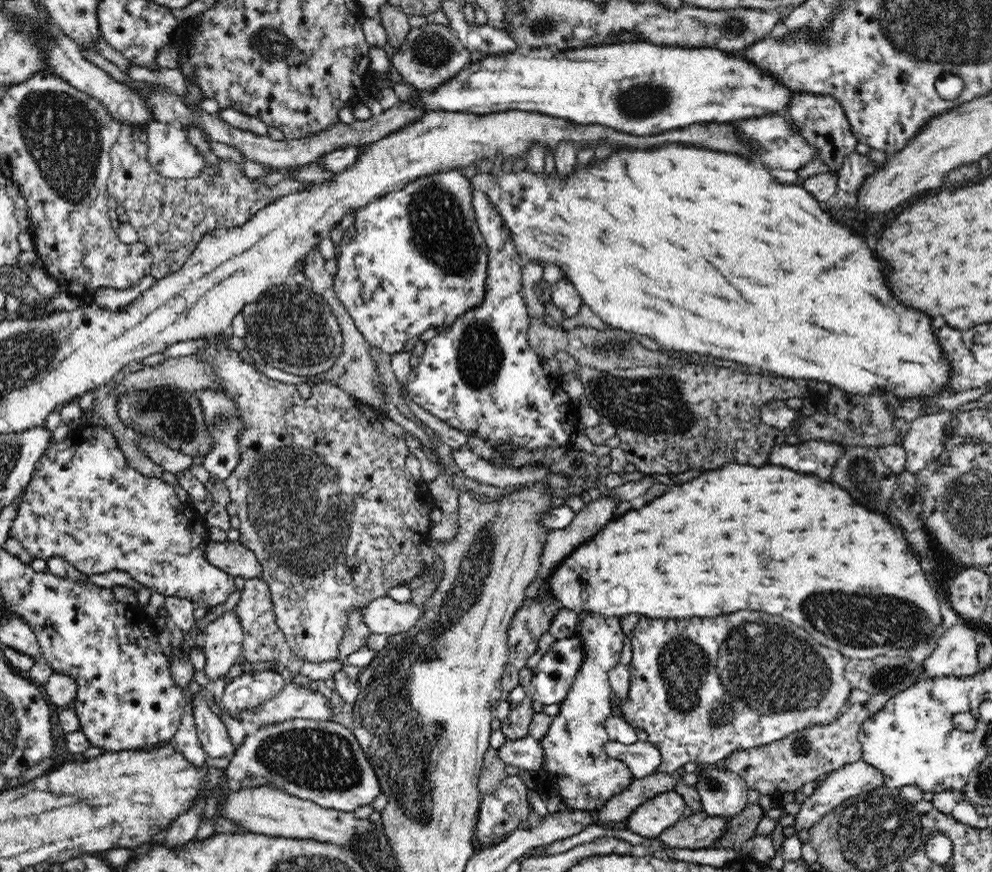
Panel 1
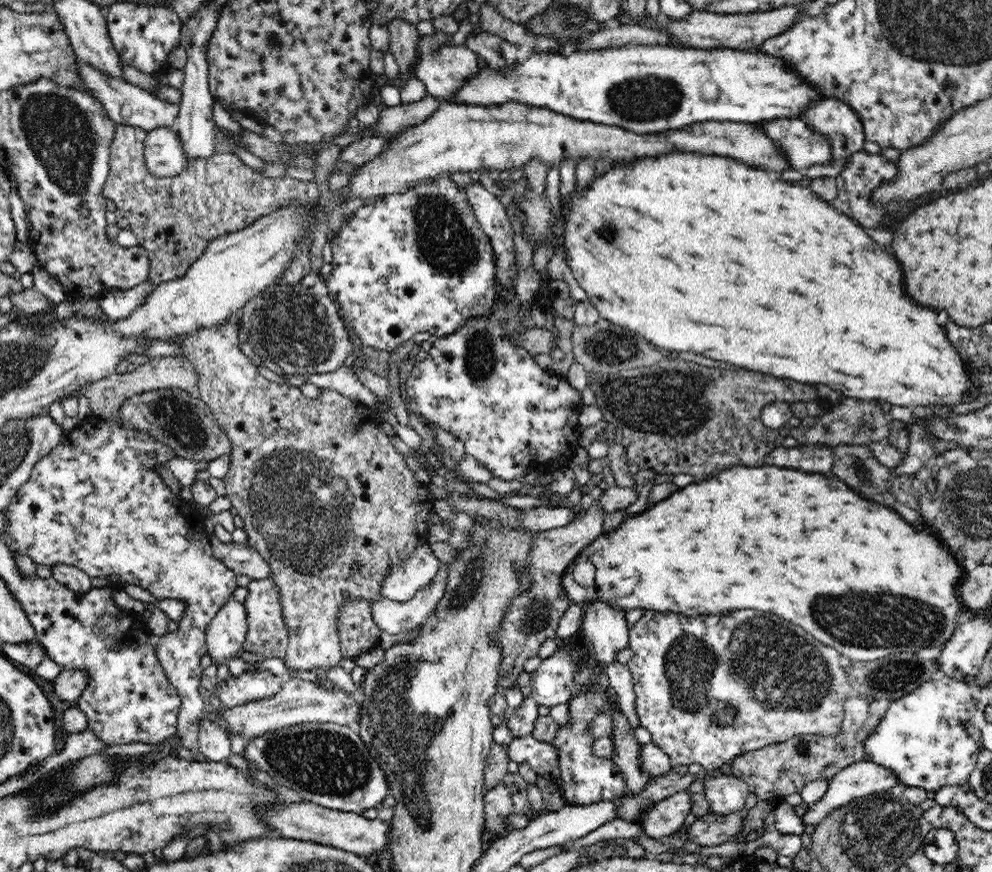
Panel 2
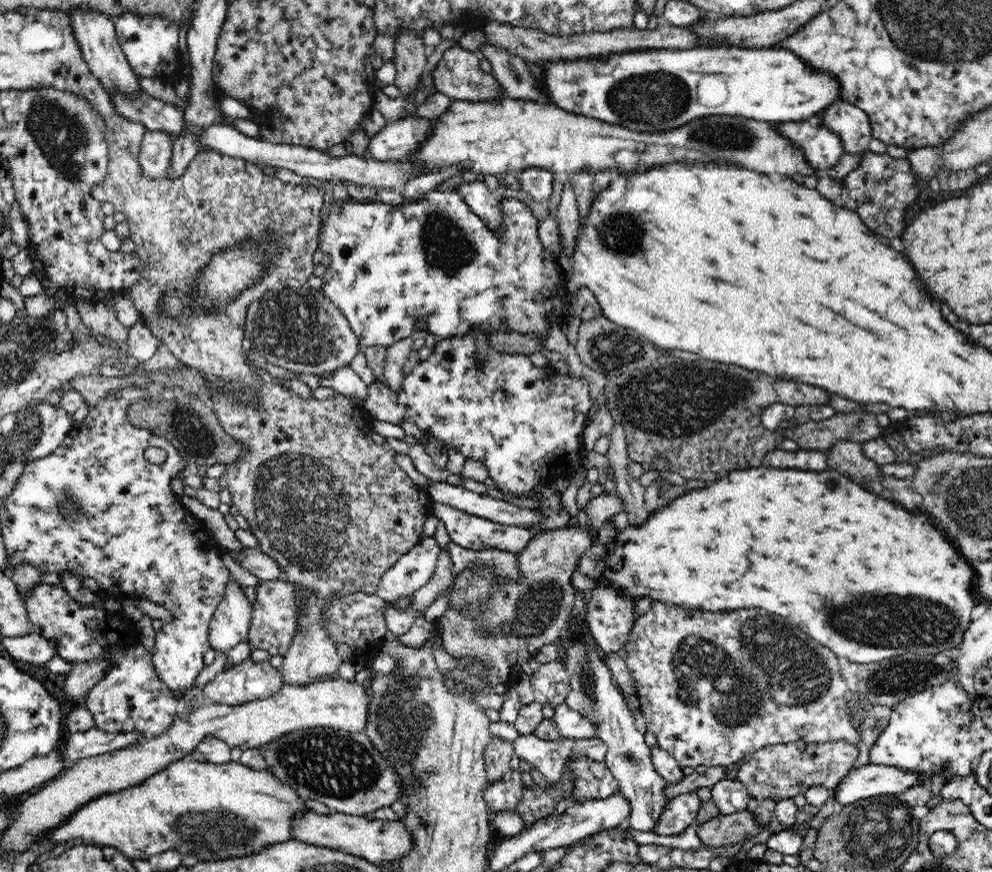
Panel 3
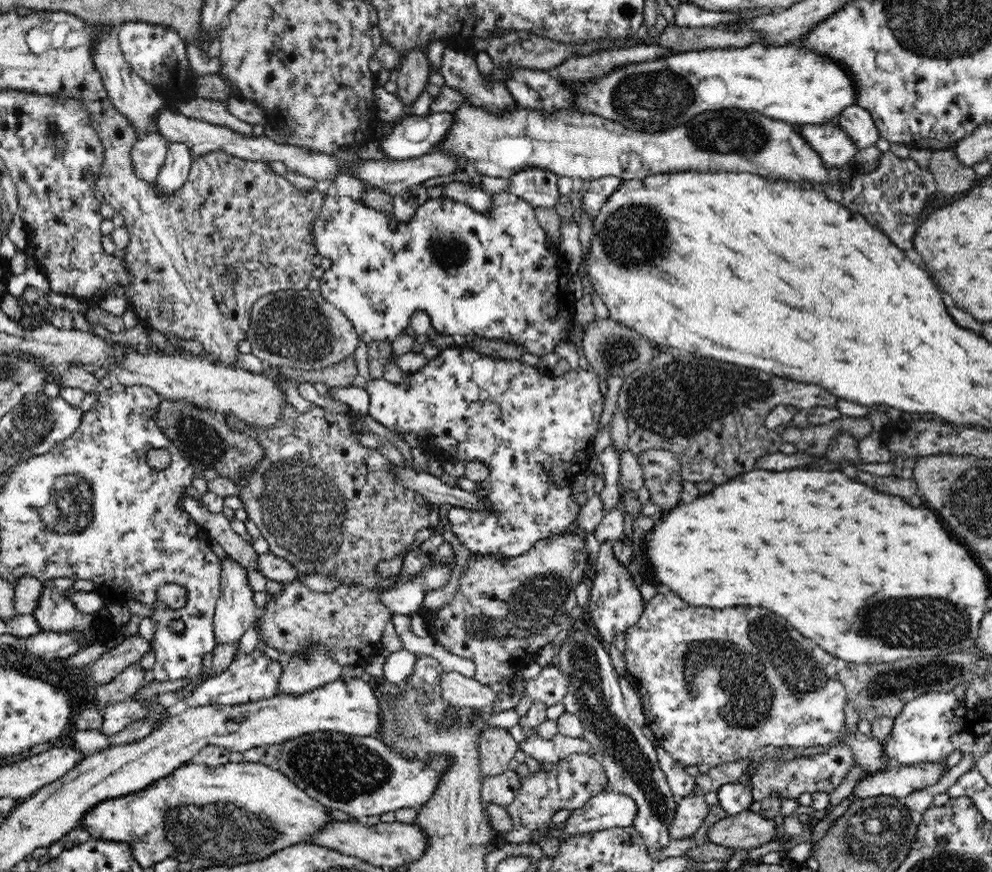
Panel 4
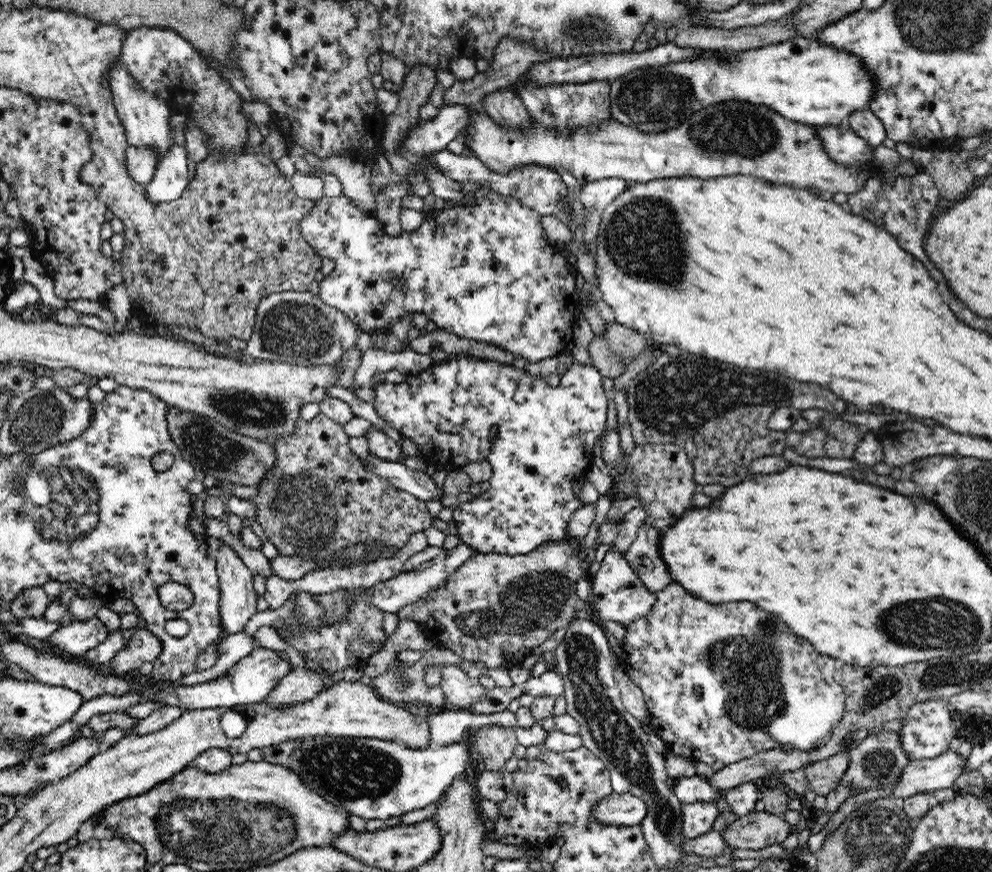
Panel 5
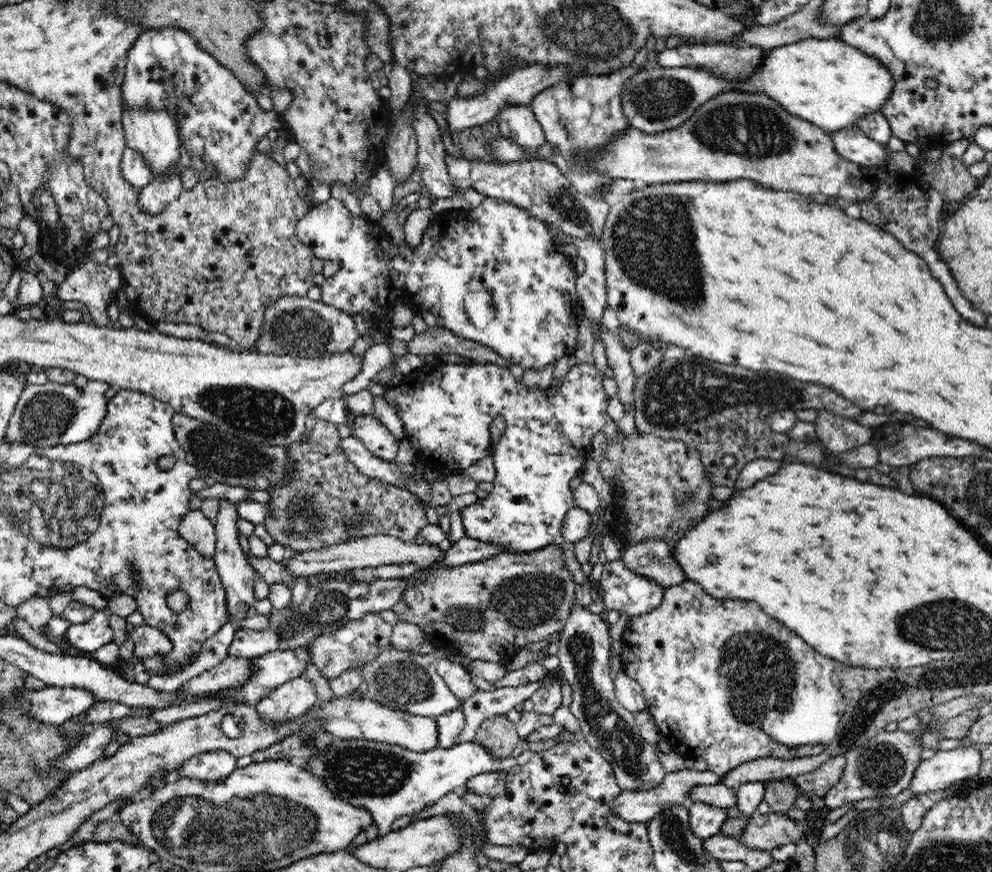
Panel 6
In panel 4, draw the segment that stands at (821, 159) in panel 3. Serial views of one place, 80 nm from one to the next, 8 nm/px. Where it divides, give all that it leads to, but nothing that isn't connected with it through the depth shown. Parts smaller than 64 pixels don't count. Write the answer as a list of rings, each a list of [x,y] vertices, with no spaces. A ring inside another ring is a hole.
[[[834,123],[806,124],[797,126],[797,128],[803,130],[803,136],[810,141],[810,145],[820,154],[827,166],[846,166],[859,152],[858,144],[855,144],[847,130],[840,129],[840,126]]]

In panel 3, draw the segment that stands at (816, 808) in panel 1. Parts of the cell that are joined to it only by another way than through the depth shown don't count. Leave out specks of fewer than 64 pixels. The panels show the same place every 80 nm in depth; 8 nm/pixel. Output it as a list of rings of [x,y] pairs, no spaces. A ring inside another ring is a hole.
[[[868,763],[858,768],[851,768],[850,772],[834,788],[834,798],[838,802],[838,807],[852,804],[857,800],[868,799],[878,795],[898,795],[906,792],[912,786],[924,784],[926,776],[923,772],[904,772],[903,769],[893,766],[884,766]]]

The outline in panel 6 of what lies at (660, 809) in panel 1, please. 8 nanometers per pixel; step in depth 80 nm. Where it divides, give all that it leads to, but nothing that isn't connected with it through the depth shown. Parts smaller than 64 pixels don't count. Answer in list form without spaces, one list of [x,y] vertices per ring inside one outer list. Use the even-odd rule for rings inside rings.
[[[704,803],[688,804],[689,827],[698,838],[710,838],[721,833],[720,826],[728,818],[726,809]]]

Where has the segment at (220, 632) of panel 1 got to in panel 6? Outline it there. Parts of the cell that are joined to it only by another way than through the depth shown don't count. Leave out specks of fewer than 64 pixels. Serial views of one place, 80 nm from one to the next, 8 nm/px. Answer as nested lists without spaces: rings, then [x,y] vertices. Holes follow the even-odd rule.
[[[220,497],[217,499],[217,506],[220,507],[220,510],[218,510],[217,516],[214,519],[216,535],[214,559],[217,572],[224,586],[224,591],[227,594],[228,616],[236,617],[237,619],[250,618],[257,614],[255,608],[257,600],[254,597],[256,573],[251,567],[251,564],[246,561],[244,550],[238,543],[239,511],[235,503],[228,499],[228,497]]]

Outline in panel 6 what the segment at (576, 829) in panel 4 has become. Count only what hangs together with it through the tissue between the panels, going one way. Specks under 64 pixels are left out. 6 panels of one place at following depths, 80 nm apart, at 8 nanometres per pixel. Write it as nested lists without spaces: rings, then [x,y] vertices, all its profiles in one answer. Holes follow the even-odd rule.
[[[683,769],[673,773],[664,774],[664,780],[650,790],[644,792],[622,791],[618,796],[613,798],[615,816],[626,821],[644,821],[650,822],[657,814],[666,807],[672,805],[689,806],[692,804],[689,800],[689,790],[697,784],[715,785],[721,782],[721,776],[714,774],[710,770]]]

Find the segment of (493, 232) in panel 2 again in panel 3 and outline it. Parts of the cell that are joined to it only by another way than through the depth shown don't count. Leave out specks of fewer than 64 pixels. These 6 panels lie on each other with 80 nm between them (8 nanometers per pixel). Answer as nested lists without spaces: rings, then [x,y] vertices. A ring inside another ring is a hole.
[[[482,181],[464,182],[455,188],[464,202],[477,214],[484,225],[494,233],[502,229],[502,207],[498,198]]]

